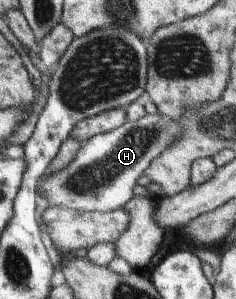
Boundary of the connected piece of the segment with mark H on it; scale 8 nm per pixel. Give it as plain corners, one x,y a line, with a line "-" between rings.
157,111
152,115
146,114
135,121
127,120
124,125
113,131
92,137
86,143
82,143
79,153
63,169
53,172
44,171
44,175
39,177
35,193
38,210
44,210
51,206
65,206
74,210
97,210
100,212
124,208
125,204
134,197
132,189
137,185
138,178
177,139
183,139
184,135
185,131
176,120

